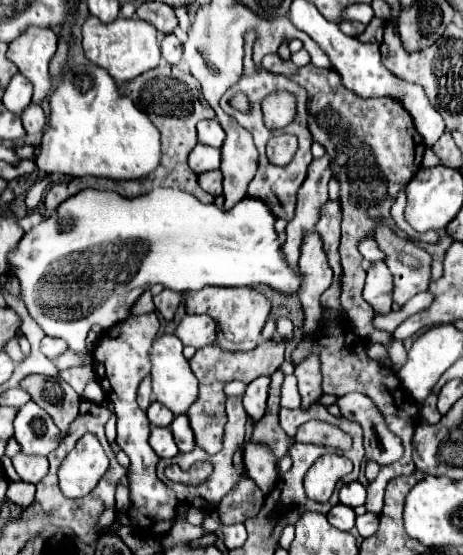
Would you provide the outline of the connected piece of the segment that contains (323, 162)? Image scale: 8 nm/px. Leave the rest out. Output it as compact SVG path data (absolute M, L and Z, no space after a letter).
M321 157L321 159L313 159L307 171L307 179L303 181L299 195L297 195L297 209L295 209L295 217L287 223L287 239L283 243L283 253L285 253L285 261L289 267L297 267L299 261L299 249L303 243L303 235L311 229L315 229L317 221L319 221L319 213L321 207L325 205L327 197L327 183L333 177L331 167L329 167L329 157Z

